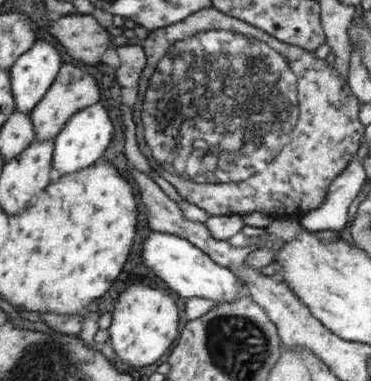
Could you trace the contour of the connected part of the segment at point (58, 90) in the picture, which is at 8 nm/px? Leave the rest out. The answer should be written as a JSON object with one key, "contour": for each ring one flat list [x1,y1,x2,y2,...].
{"contour":[[65,63,57,81,50,86,48,93,30,113,37,131,36,140,54,140,65,129,65,125,74,114,93,106,98,101,100,101,100,89,94,75,74,63]]}

